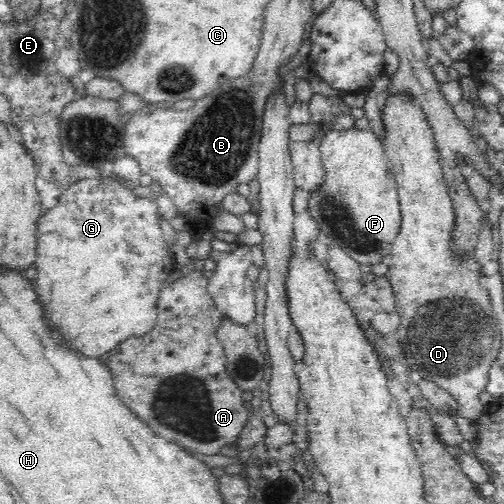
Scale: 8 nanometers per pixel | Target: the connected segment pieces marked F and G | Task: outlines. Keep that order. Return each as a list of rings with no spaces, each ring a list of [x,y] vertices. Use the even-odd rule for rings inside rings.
[[[369,128],[348,131],[327,129],[320,146],[321,161],[326,168],[321,189],[309,195],[308,212],[333,242],[340,245],[357,263],[380,264],[391,253],[401,229],[402,215],[397,182],[386,156],[385,147]]]
[[[111,177],[80,178],[66,190],[56,208],[50,208],[38,219],[38,300],[50,326],[62,332],[66,346],[74,342],[72,350],[88,358],[102,358],[122,340],[142,336],[154,328],[157,320],[158,292],[169,275],[163,268],[172,268],[174,264],[170,260],[170,241],[160,228],[155,197],[136,198],[132,190],[130,186]]]

